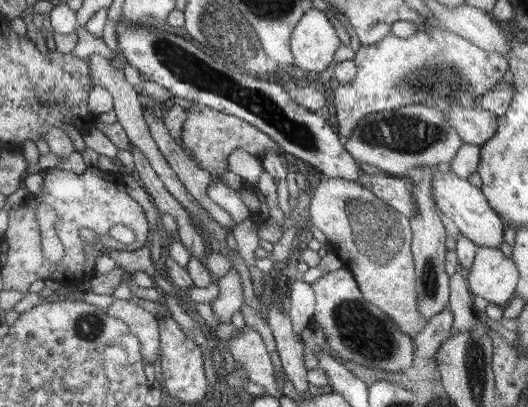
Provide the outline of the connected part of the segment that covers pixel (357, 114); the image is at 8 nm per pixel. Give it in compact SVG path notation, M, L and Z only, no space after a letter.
M428 25L419 27L416 34L409 38L398 38L389 33L372 45L361 45L352 60L357 67L355 76L346 85L332 85L338 136L343 142L350 137L356 124L371 113L394 110L408 104L430 106L442 113L446 113L452 104L475 106L475 99L491 90L510 65L495 51L484 51L479 46L470 45L463 37L449 32L443 26Z

